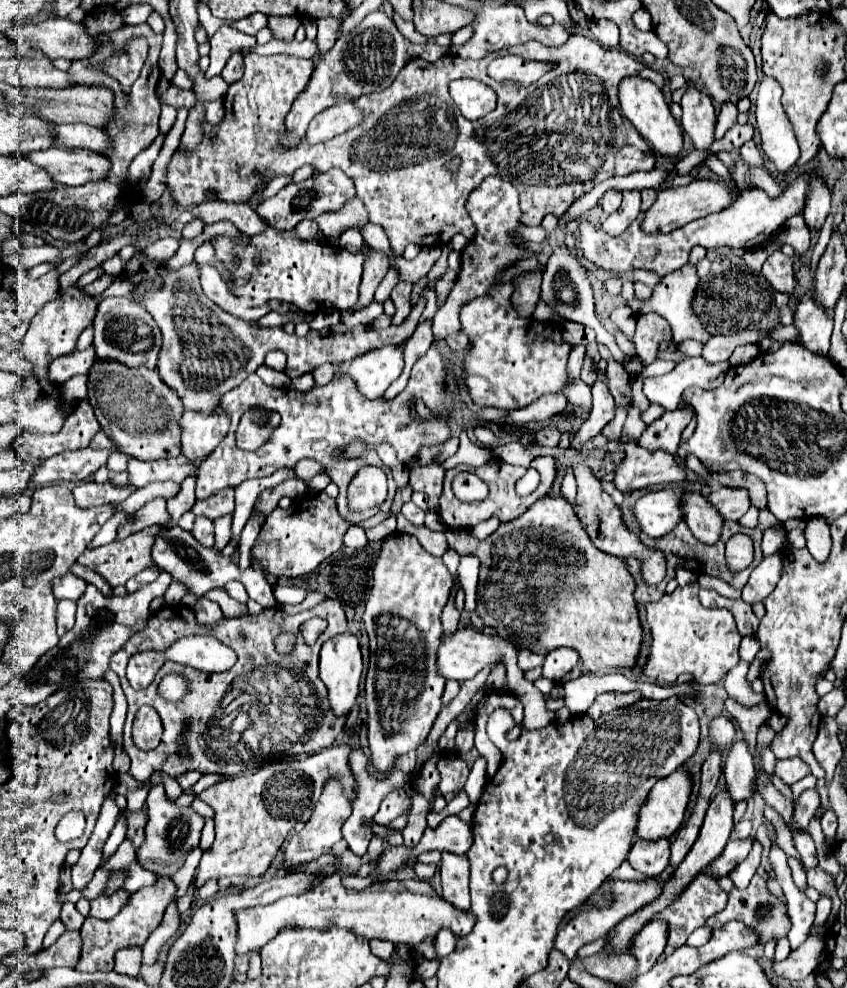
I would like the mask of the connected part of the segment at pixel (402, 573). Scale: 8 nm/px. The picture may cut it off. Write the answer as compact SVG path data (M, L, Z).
M394 533L384 539L382 553L374 567L374 587L364 611L364 627L370 637L370 667L366 673L364 693L368 705L368 749L372 765L380 775L390 777L394 761L418 745L422 745L442 707L442 691L446 679L436 675L436 643L440 643L440 613L448 601L452 577L440 557L432 557L422 549L416 537Z

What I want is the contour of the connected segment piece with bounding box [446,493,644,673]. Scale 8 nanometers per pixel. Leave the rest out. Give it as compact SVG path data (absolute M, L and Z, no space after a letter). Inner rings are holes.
M550 493L538 499L524 515L518 517L518 527L514 527L512 523L504 523L484 541L478 541L458 529L448 529L446 539L450 549L456 549L460 555L474 553L480 559L476 609L484 625L496 629L502 639L510 639L510 643L514 643L518 649L530 649L540 655L546 655L558 647L572 647L580 653L584 669L590 673L624 667L632 669L636 665L644 641L638 605L634 601L636 581L628 573L626 561L604 555L600 549L592 547L588 533L584 531L584 527L580 527L572 505L564 499L562 493ZM564 541L566 553L560 553ZM566 561L582 561L582 567L566 565Z

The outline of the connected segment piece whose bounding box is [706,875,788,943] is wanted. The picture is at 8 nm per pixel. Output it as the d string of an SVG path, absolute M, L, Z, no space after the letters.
M758 875L752 877L750 885L746 889L732 889L730 897L728 897L728 905L724 911L716 913L712 919L708 919L706 927L710 929L718 929L722 925L726 925L728 921L742 921L750 927L756 927L756 931L760 933L760 943L766 943L770 937L786 937L788 935L788 915L786 915L786 907L774 897L768 893L768 887L766 887L766 881Z

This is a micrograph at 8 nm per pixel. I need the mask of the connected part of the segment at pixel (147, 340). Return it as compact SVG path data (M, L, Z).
M104 297L98 305L98 315L94 319L94 349L96 355L120 359L126 367L148 367L154 369L158 361L158 353L162 347L160 327L154 323L152 315L144 311L130 297Z

